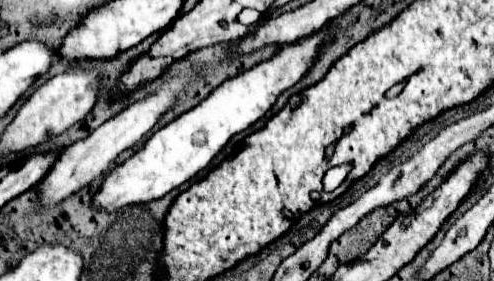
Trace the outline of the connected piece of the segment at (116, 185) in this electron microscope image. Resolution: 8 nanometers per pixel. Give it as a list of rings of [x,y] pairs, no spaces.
[[[320,31],[280,49],[276,57],[270,57],[268,61],[262,61],[252,69],[224,81],[194,109],[158,129],[132,157],[120,165],[114,165],[112,171],[104,175],[100,191],[94,193],[92,207],[112,213],[126,205],[148,203],[192,179],[212,161],[230,137],[258,121],[276,103],[282,91],[296,85],[304,73],[308,73],[312,61],[316,61],[316,53],[320,53]]]

